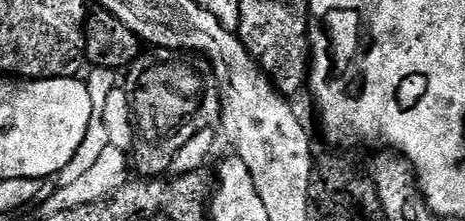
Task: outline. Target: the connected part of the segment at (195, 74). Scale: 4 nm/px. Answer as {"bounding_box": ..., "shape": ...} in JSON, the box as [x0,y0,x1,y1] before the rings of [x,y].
{"bounding_box":[129,48,221,176],"shape":[[[162,48],[148,51],[148,54],[147,51],[140,53],[129,67],[131,78],[135,81],[135,87],[129,90],[137,135],[133,147],[133,166],[143,173],[140,175],[163,176],[171,170],[173,156],[185,148],[188,140],[216,125],[221,95],[219,82],[210,65],[204,64],[198,57]]]}

